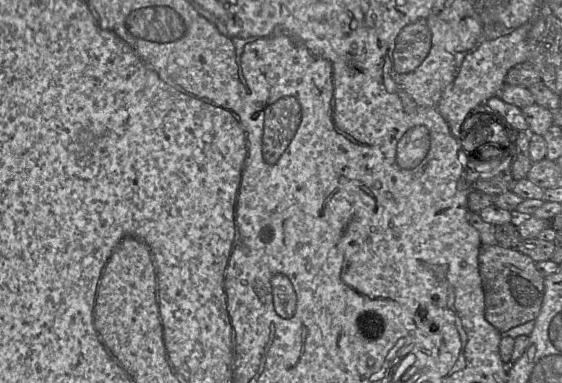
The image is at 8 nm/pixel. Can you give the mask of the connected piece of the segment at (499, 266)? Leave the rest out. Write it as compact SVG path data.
M481 245L478 255L479 273L485 300L485 318L499 332L533 321L539 315L544 297L544 277L528 255L516 248Z

